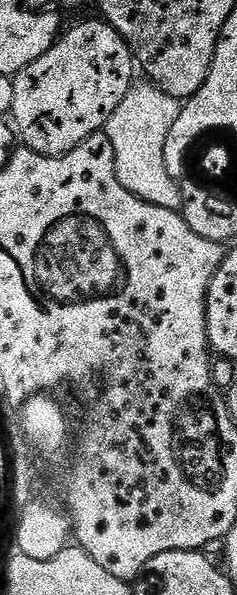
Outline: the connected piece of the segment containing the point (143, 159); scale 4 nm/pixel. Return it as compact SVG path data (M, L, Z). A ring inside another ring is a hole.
M138 81L131 86L124 101L116 105L116 113L108 117L104 128L108 141L112 141L112 153L116 153L116 177L120 185L124 185L128 193L152 205L160 205L160 209L172 209L173 211L178 211L182 206L182 189L179 180L171 177L164 165L164 141L168 141L168 133L172 130L172 125L176 125L176 117L180 117L181 112L182 103L176 97L164 93L160 87L154 86L149 81Z

